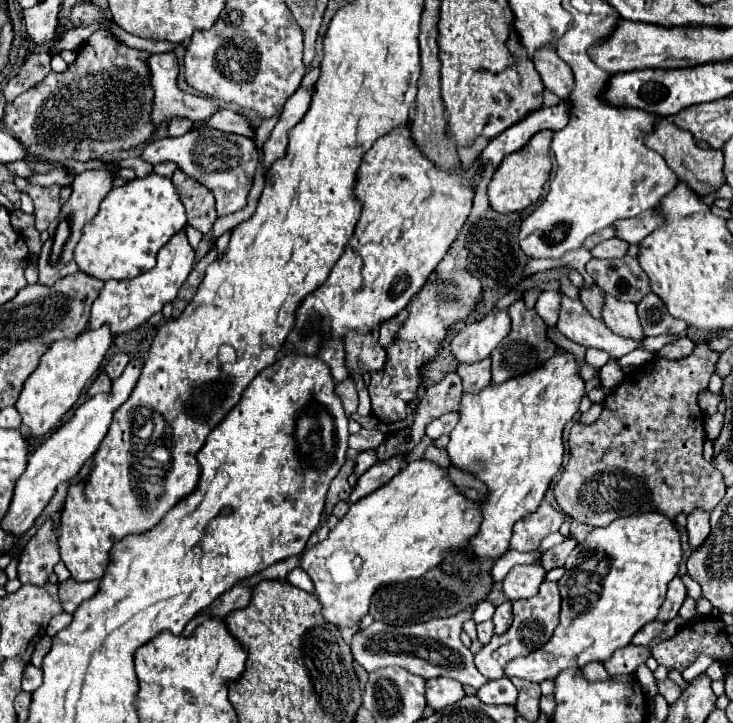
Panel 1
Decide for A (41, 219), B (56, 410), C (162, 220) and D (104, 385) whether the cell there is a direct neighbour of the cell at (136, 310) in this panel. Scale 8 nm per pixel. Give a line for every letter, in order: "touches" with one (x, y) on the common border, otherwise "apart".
A: apart
B: touches (100, 327)
C: touches (152, 267)
D: apart

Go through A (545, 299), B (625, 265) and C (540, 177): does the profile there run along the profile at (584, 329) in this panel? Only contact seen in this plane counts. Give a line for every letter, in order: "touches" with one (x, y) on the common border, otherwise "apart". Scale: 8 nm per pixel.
A: touches (559, 309)
B: apart
C: apart

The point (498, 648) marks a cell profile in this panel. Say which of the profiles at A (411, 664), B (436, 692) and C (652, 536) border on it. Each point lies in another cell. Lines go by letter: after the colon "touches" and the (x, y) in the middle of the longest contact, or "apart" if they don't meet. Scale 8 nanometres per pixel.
A: touches (478, 670)
B: apart
C: touches (547, 640)

